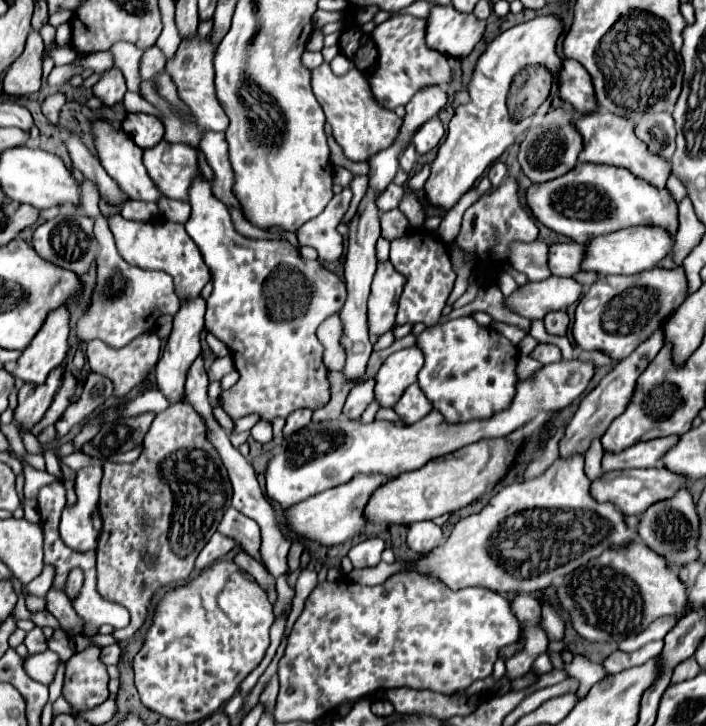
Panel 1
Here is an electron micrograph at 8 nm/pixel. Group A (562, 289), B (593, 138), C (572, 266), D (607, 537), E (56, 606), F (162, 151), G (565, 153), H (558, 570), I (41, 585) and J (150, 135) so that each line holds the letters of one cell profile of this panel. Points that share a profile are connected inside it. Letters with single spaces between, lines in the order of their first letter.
A
B
C
D H
E
F
G
I
J

